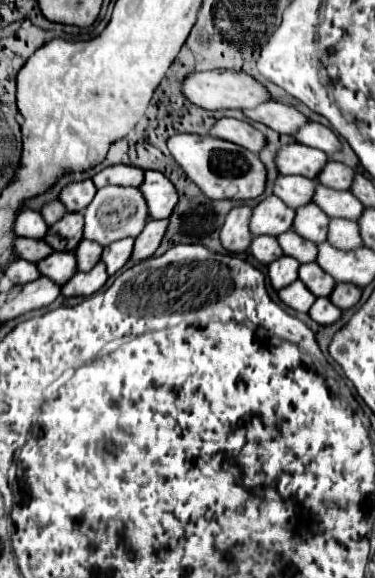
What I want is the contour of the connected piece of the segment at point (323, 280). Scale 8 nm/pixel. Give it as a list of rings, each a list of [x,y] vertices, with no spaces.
[[[302,264],[300,280],[316,298],[328,298],[336,286],[334,278],[328,276],[326,272],[322,272],[322,268],[318,268],[318,264]]]

